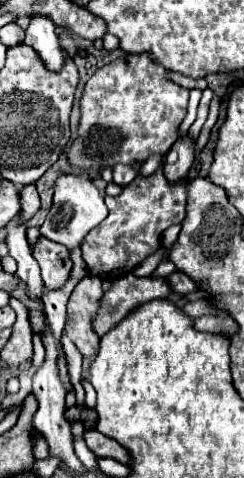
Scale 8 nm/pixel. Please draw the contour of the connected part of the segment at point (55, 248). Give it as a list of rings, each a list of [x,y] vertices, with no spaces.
[[[38,237],[36,245],[32,249],[32,255],[40,263],[42,281],[46,285],[46,289],[58,289],[66,283],[70,267],[72,267],[66,247],[62,247],[60,243],[54,243],[46,237]]]

